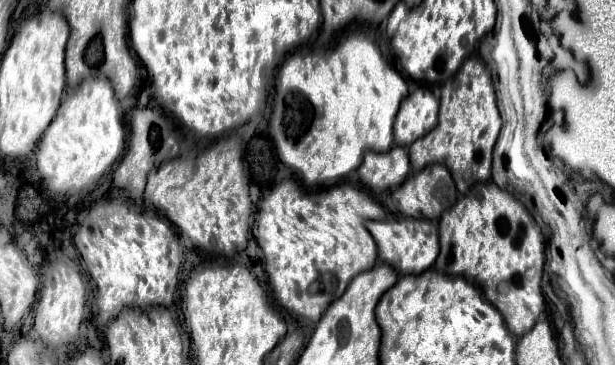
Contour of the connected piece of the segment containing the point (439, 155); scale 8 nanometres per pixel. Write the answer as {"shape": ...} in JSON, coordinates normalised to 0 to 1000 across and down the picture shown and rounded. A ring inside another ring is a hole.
{"shape":[[[759,159],[743,203],[730,214],[717,241],[717,301],[711,351],[665,400],[672,471],[681,471],[701,449],[717,449],[733,471],[743,521],[756,532],[769,504],[792,499],[798,488],[802,400],[808,389],[811,356],[815,318],[805,285],[798,203],[779,159]]]}

